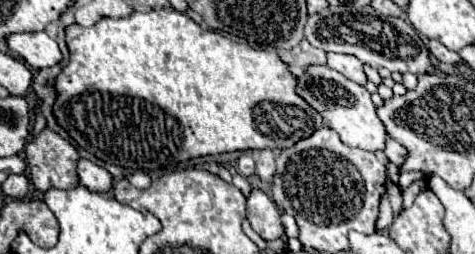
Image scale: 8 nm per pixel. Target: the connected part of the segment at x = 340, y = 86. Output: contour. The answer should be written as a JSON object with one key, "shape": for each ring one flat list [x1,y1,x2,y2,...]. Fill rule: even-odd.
{"shape":[[309,66,307,72,299,78,297,94,305,98,315,110,319,110,319,114,323,114,325,124,341,136,343,144,369,152,385,148,385,140,389,134,385,130,385,124,377,116,377,108,371,102,371,94,363,86,355,86,355,82,343,78,343,74,327,66]]}

